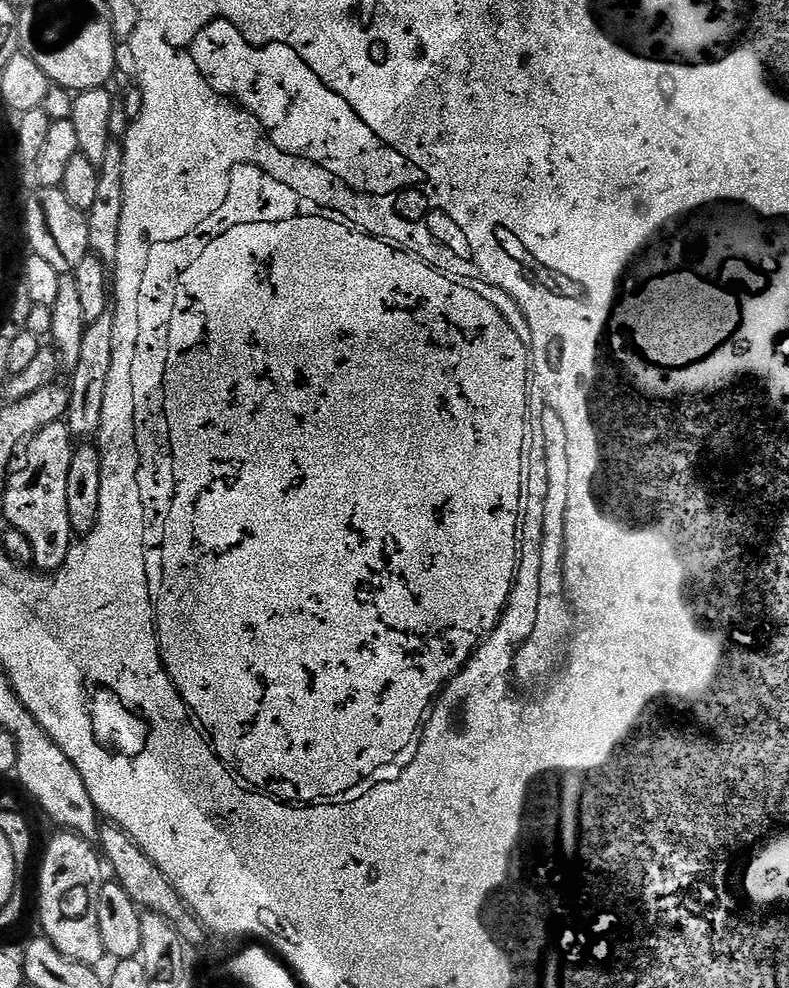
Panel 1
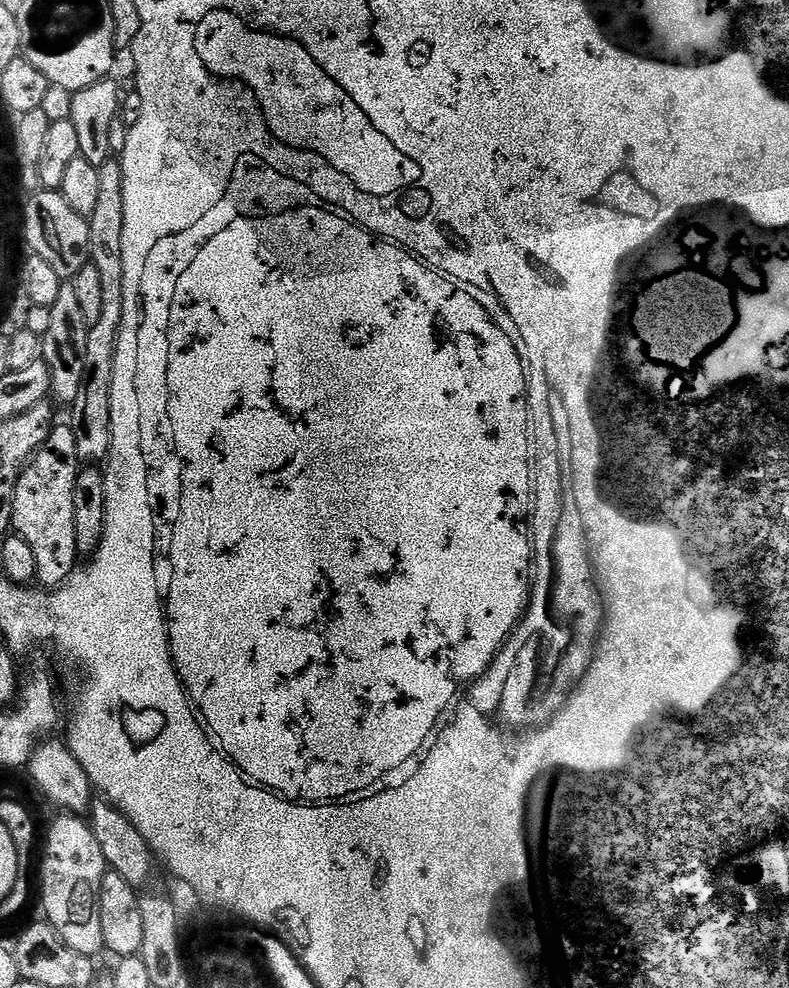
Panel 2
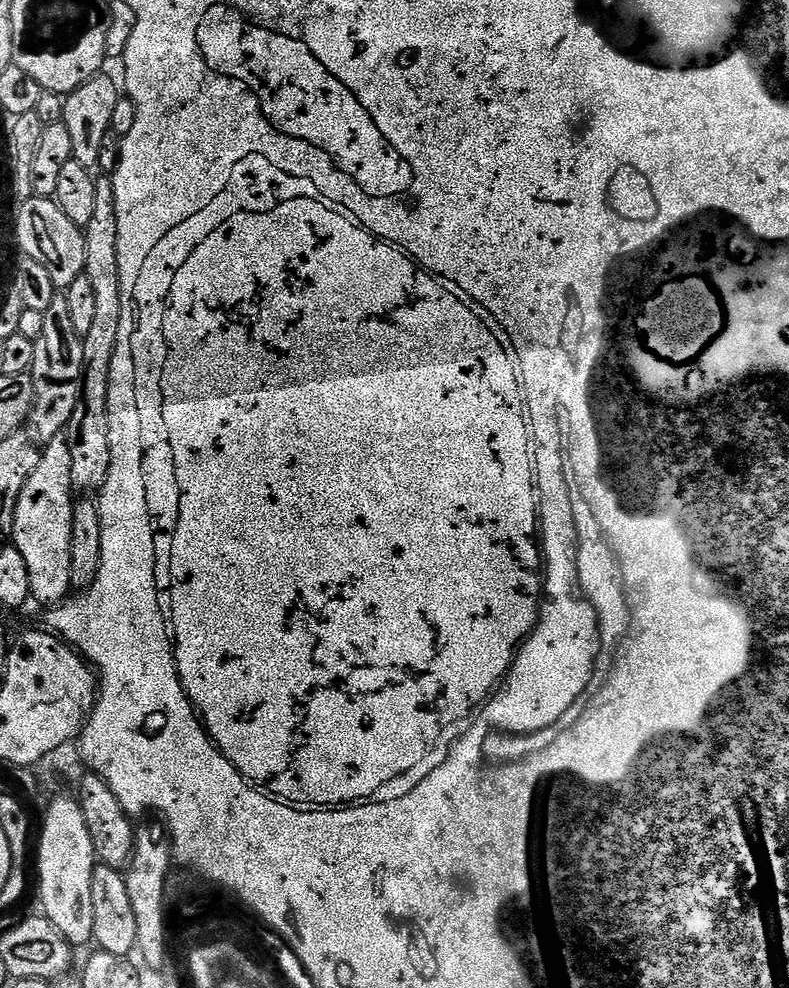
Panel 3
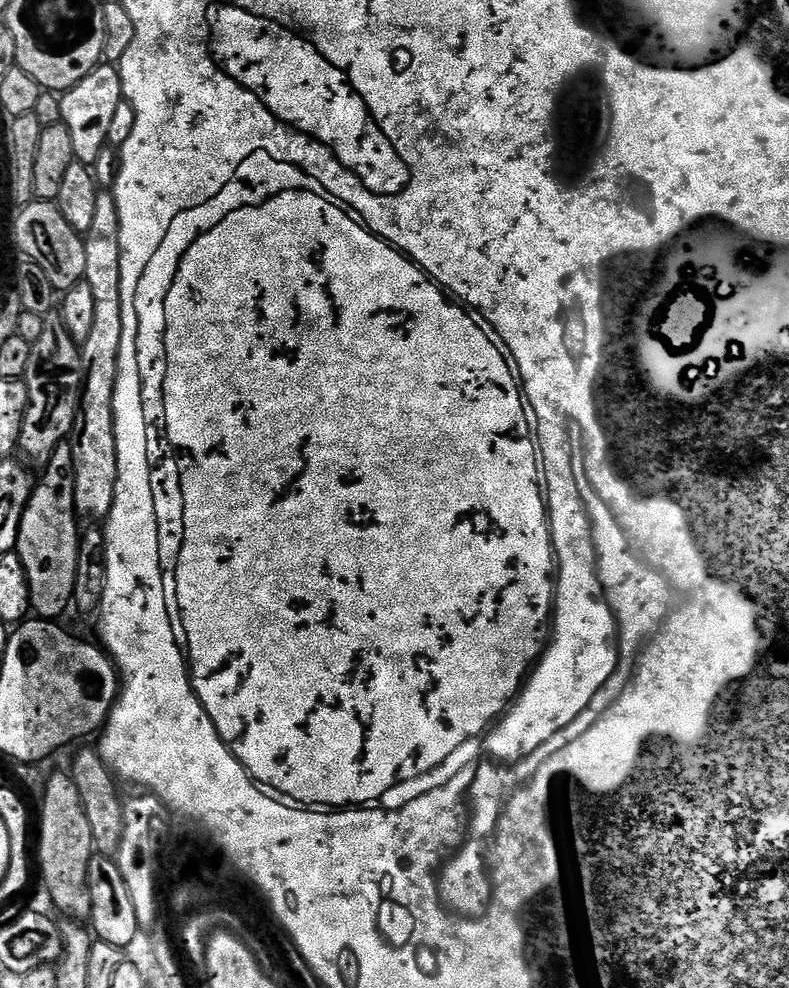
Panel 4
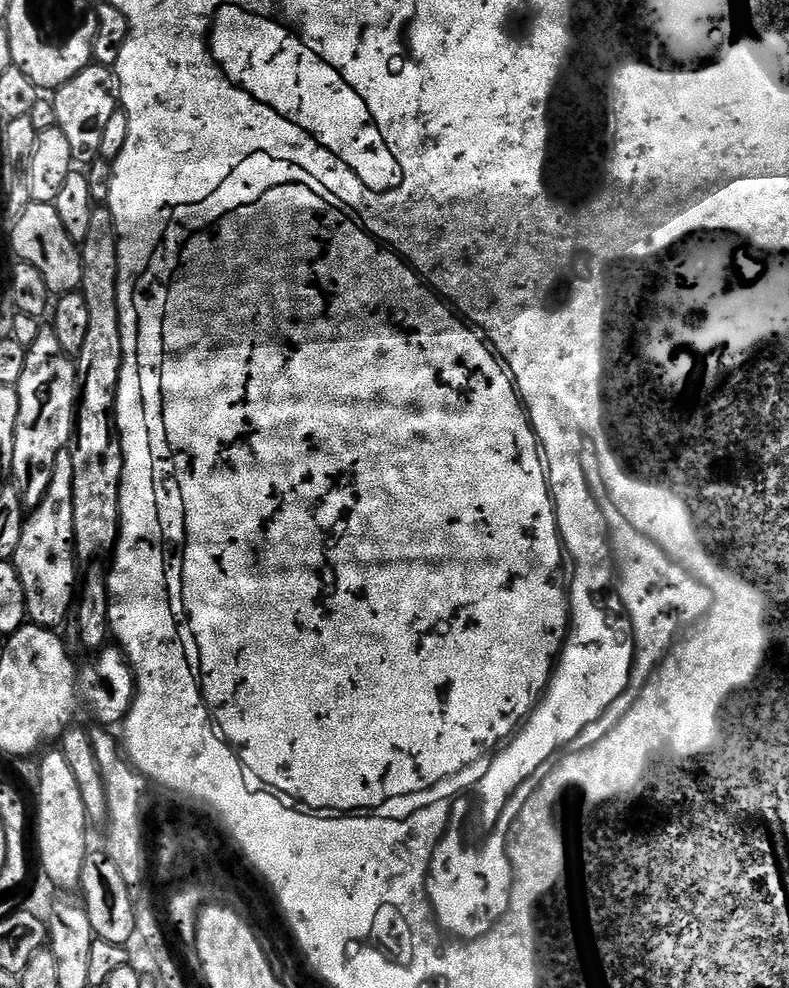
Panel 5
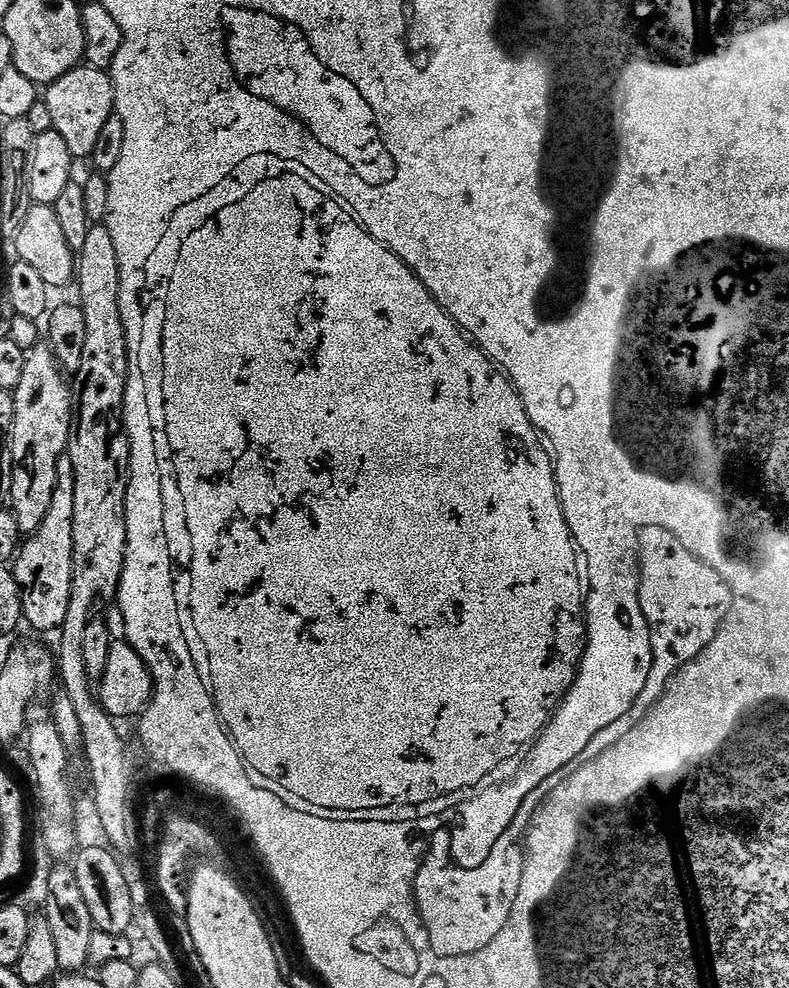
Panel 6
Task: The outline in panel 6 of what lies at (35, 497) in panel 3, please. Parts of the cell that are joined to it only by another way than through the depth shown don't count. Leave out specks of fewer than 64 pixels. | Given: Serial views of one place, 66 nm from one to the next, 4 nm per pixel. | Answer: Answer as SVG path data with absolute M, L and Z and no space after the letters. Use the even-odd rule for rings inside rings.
M64 455L58 458L58 478L50 510L36 532L19 545L14 560L16 581L24 603L23 623L36 632L55 633L66 622L72 585L72 551L74 550L74 462Z

